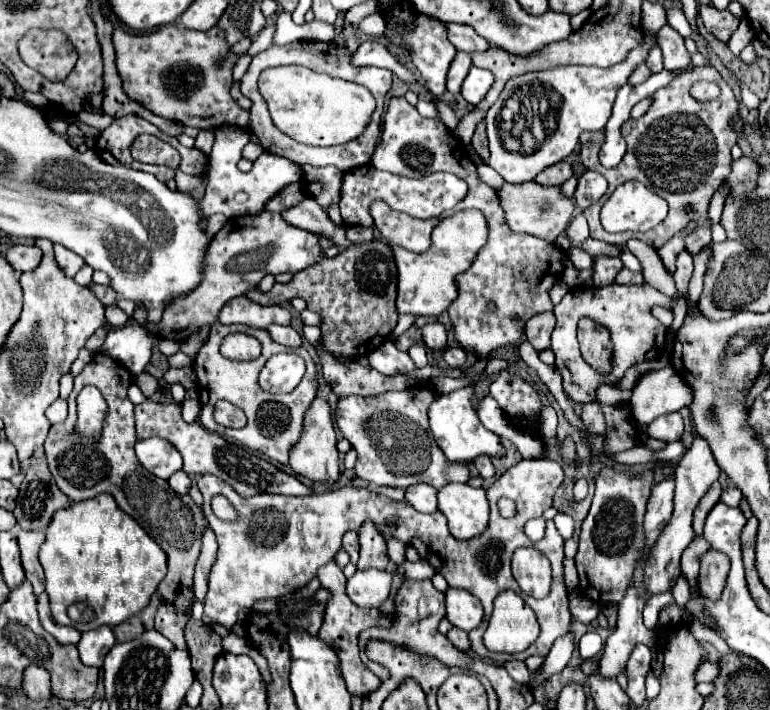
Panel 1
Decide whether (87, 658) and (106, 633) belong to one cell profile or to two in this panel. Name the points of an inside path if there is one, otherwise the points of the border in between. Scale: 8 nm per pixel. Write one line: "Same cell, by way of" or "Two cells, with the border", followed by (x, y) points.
Same cell, by way of (99, 646)

